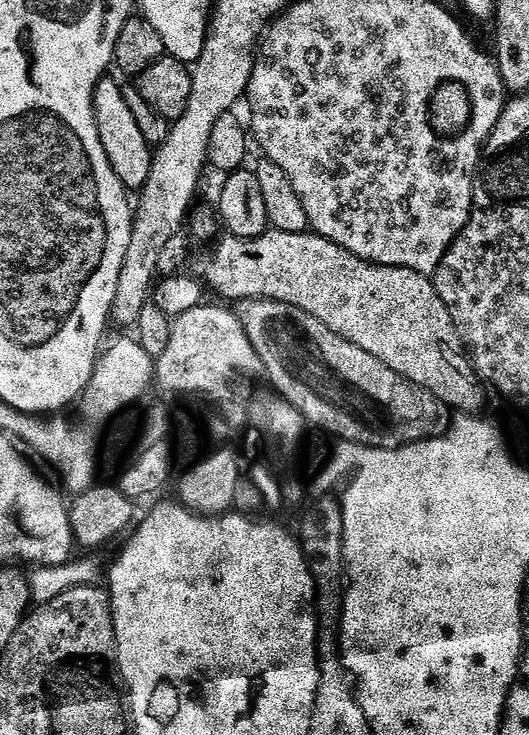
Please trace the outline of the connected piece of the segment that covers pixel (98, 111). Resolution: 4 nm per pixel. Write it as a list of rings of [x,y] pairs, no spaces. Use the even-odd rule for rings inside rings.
[[[105,78],[96,86],[92,96],[92,109],[98,126],[98,138],[102,142],[102,150],[114,170],[114,174],[124,183],[125,189],[143,189],[150,178],[153,149],[150,147],[145,129],[136,121],[124,92],[111,78]],[[141,128],[141,129],[140,129]]]

